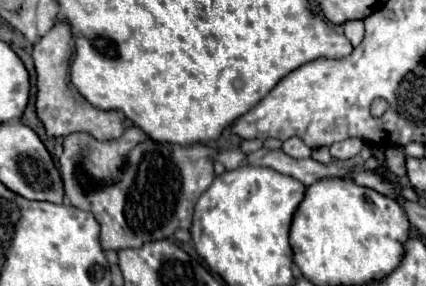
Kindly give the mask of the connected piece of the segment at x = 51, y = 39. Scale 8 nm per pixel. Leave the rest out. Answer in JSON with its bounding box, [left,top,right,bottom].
[32,22,124,140]

